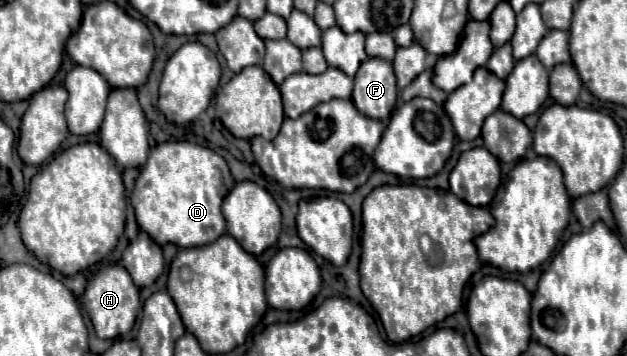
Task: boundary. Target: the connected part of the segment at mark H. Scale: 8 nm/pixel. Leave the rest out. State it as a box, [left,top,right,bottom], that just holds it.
[82,263,140,339]

